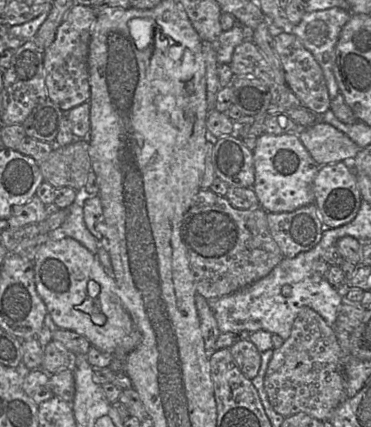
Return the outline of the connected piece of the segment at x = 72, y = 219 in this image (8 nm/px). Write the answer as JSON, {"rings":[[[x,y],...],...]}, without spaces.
{"rings":[[[77,191],[76,200],[67,208],[68,213],[63,224],[57,230],[49,232],[49,234],[52,238],[70,237],[96,255],[100,247],[100,241],[87,229],[82,206],[83,191]]]}

